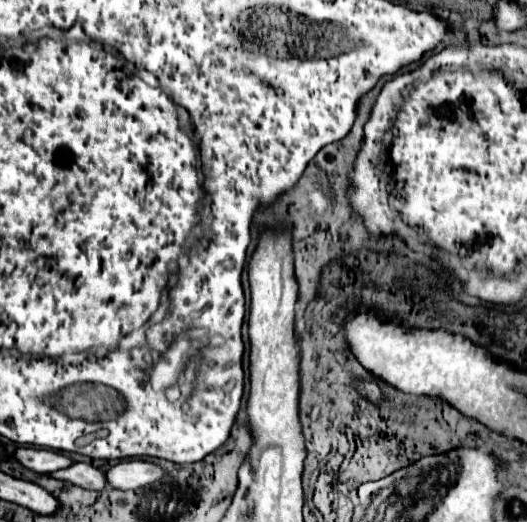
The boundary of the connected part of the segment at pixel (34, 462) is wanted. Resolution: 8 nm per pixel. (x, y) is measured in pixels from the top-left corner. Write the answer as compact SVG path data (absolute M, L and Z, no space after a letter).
M19 447L17 449L17 461L21 461L25 467L37 471L37 473L55 473L59 469L69 467L75 463L63 453L51 451L51 449L39 449L39 447Z

